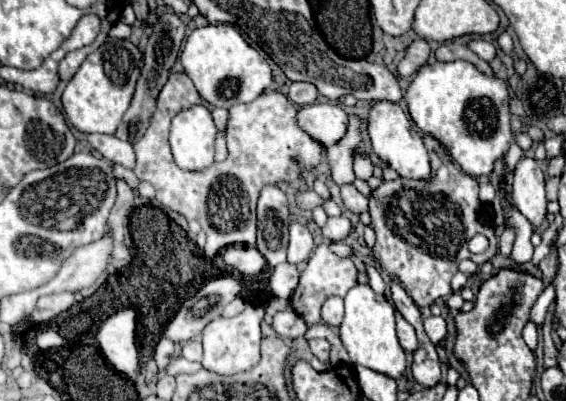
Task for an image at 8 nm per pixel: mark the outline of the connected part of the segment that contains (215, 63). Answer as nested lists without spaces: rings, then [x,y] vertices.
[[[230,24],[196,28],[182,48],[180,62],[202,100],[218,108],[252,102],[272,84],[272,72],[268,62],[252,46],[248,46],[240,32]]]

